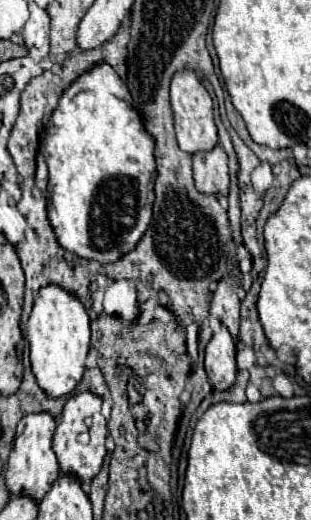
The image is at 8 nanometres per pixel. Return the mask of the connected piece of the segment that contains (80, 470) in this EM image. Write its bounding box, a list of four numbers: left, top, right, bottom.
[53,392,107,482]

